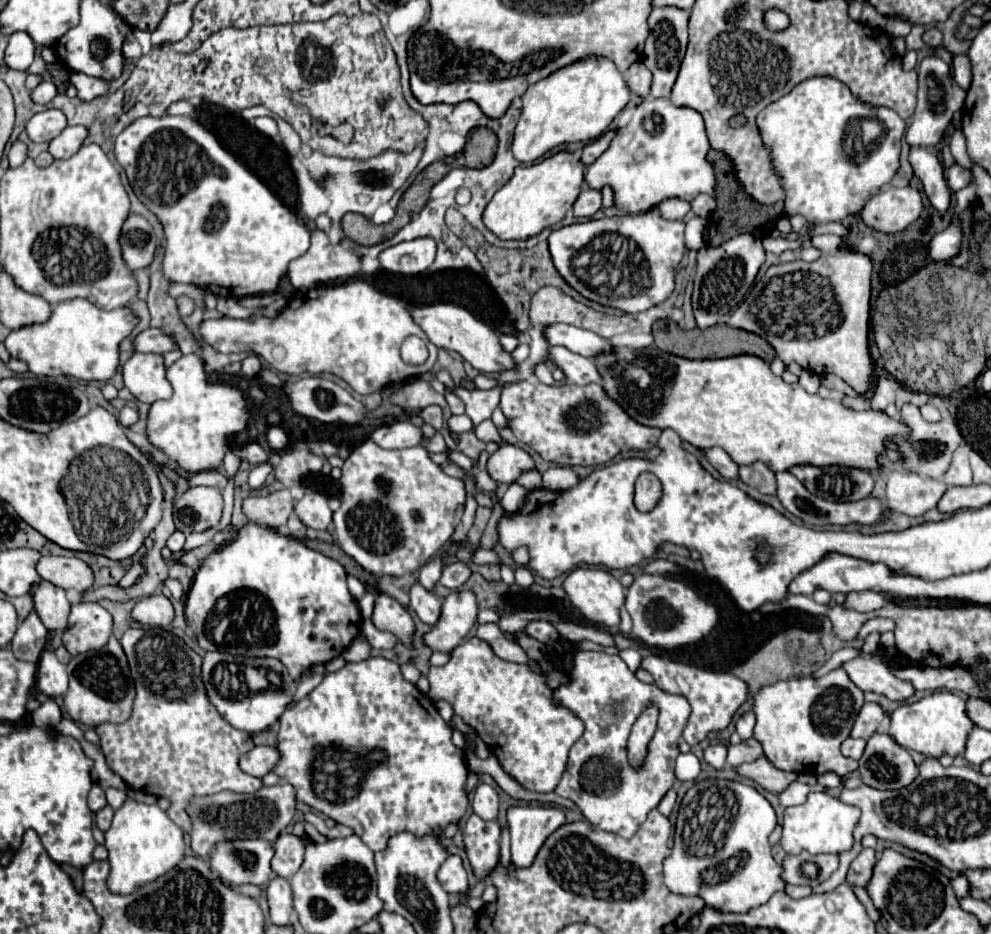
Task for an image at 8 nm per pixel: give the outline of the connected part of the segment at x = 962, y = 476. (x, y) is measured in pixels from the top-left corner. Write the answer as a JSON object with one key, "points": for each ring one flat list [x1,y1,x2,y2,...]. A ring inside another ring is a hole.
{"points":[[967,447,957,449,949,471,943,475,943,481,947,485,959,485,959,487,971,485,971,467,969,467,969,459,967,459]]}

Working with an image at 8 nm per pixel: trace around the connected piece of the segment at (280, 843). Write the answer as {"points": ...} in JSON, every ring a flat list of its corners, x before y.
{"points":[[279,835,279,839,273,843,275,857,271,861,271,869,275,875,291,877,303,863,305,843,295,835]]}

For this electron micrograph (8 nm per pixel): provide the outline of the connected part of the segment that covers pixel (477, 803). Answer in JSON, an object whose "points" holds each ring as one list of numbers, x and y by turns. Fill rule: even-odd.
{"points":[[479,783,471,807,473,807,473,813,479,815,481,819,485,819,485,821,495,819,495,817,497,817,497,809,499,809,497,791,495,791,491,785]]}

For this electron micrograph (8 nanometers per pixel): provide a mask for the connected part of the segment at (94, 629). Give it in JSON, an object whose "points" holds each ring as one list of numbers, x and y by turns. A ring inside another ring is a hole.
{"points":[[93,601,71,605,67,629,61,633,63,647,71,653,85,653,89,649,101,649,113,631,111,615]]}

